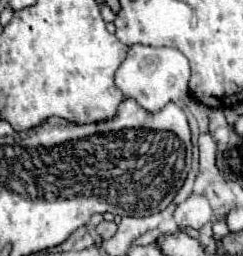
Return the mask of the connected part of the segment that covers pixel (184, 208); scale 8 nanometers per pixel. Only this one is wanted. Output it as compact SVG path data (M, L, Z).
M192 194L188 200L178 204L174 212L174 220L180 228L194 228L200 230L206 222L212 220L212 208L204 196Z

